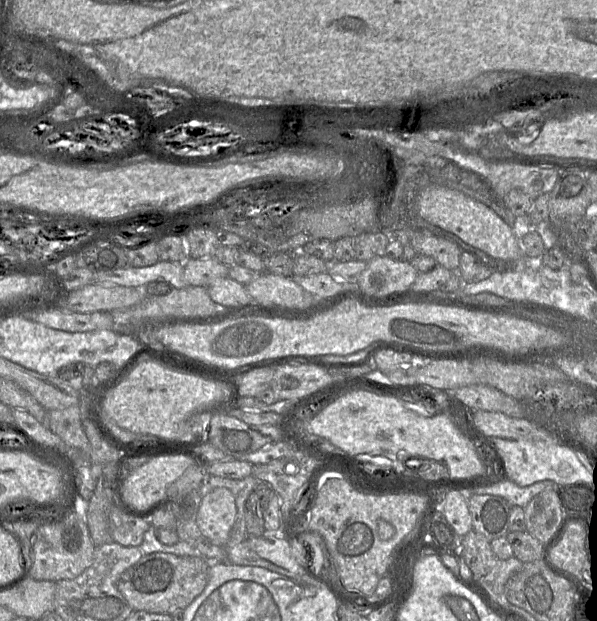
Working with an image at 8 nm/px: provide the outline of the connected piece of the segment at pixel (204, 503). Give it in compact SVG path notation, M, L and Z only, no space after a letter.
M217 487L202 498L196 514L196 524L201 534L213 544L226 545L236 514L237 507L232 492Z

